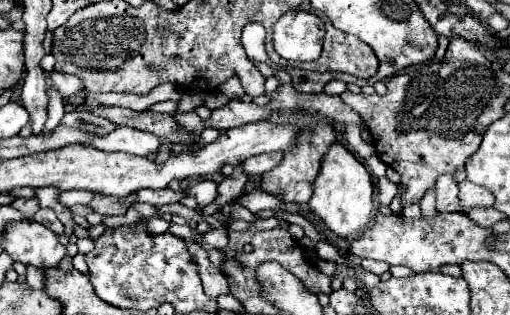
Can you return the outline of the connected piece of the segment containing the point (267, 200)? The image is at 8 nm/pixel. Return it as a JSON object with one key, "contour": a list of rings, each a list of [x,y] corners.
{"contour":[[[253,189],[249,192],[244,191],[238,201],[252,213],[273,209],[280,219],[282,219],[285,214],[282,209],[280,210],[280,201],[275,196],[265,193],[260,189]]]}

